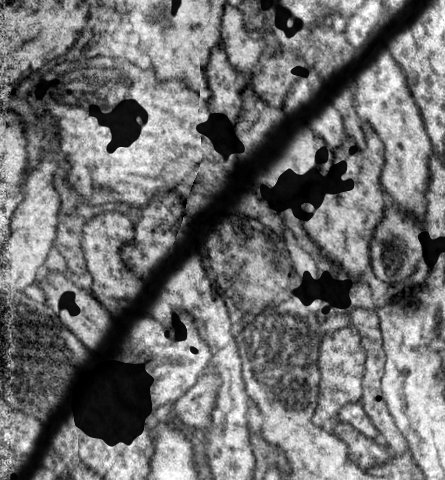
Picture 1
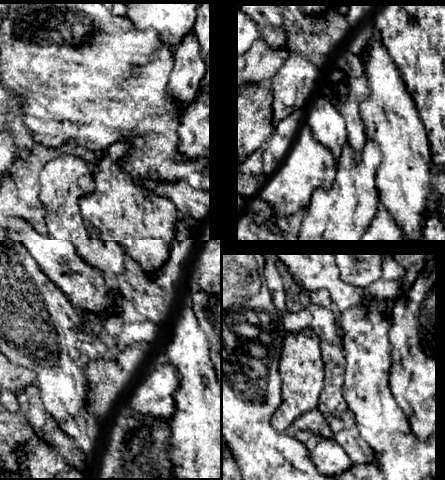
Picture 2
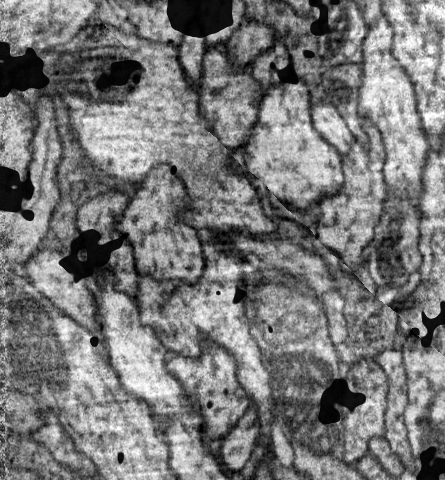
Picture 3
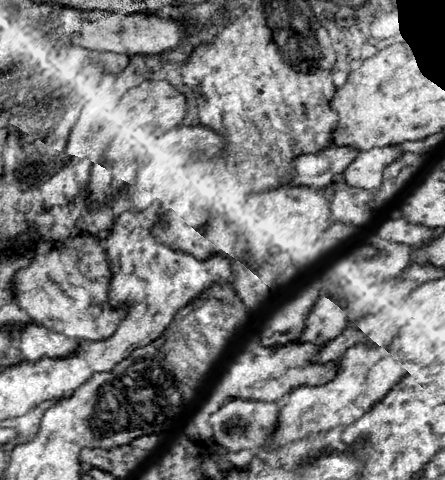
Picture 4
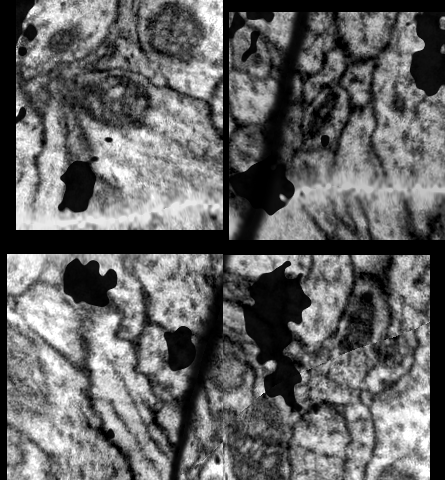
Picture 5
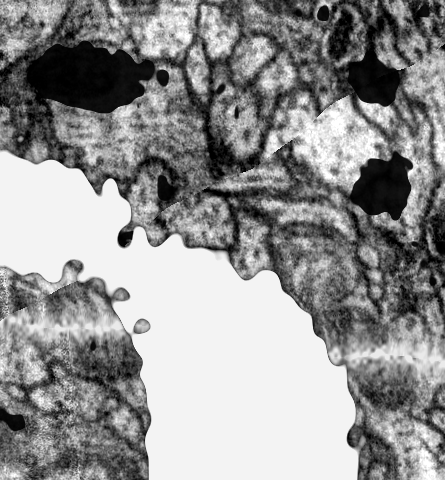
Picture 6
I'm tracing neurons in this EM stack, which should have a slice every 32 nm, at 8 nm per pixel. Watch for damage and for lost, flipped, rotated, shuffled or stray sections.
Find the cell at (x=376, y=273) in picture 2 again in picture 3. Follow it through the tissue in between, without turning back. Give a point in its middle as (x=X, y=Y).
(x=395, y=252)

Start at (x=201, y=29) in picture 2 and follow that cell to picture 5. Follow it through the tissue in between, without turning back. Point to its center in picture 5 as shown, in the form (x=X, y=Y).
(x=252, y=99)

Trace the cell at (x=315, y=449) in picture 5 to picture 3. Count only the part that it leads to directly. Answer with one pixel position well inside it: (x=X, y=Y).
(x=365, y=388)

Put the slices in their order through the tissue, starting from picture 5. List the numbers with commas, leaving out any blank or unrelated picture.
5, 3, 6, 1, 4, 2

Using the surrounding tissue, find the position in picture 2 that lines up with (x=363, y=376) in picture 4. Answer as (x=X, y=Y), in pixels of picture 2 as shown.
(x=389, y=112)

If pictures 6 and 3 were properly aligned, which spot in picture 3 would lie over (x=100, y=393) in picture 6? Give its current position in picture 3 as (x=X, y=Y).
(x=33, y=413)

